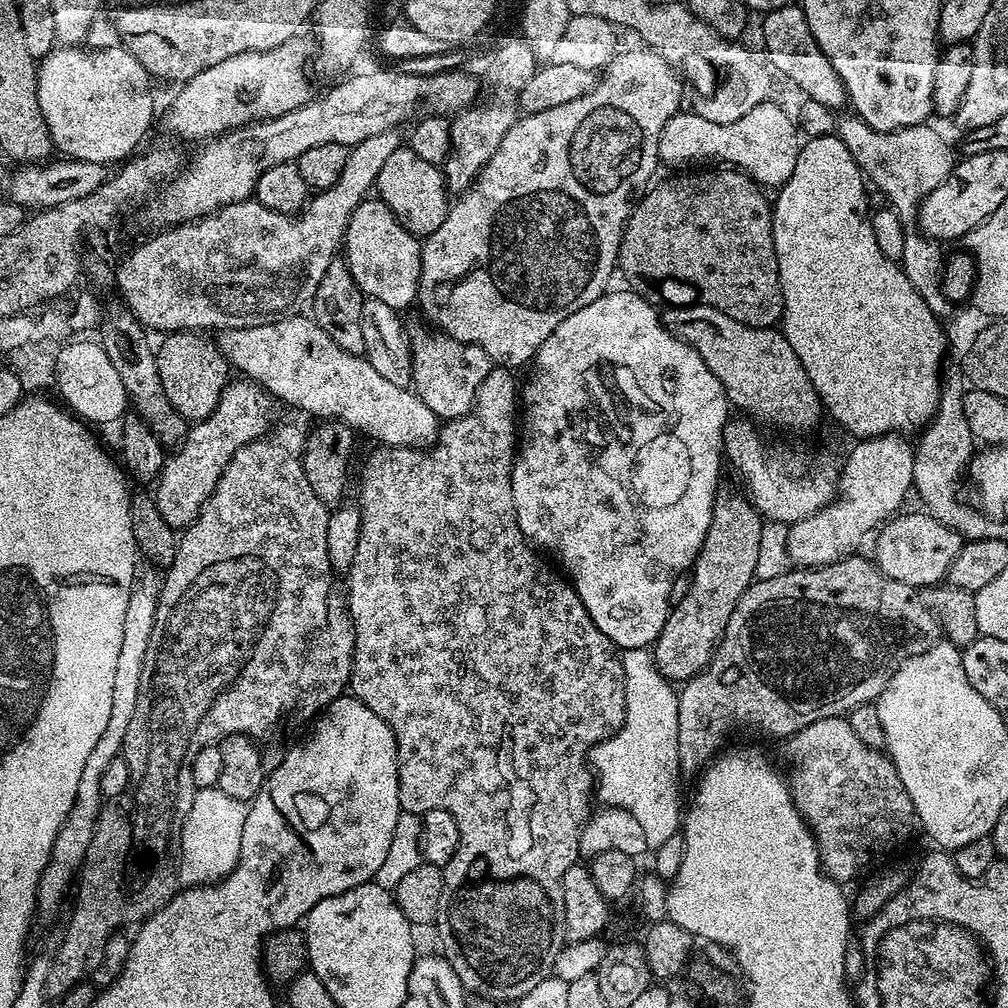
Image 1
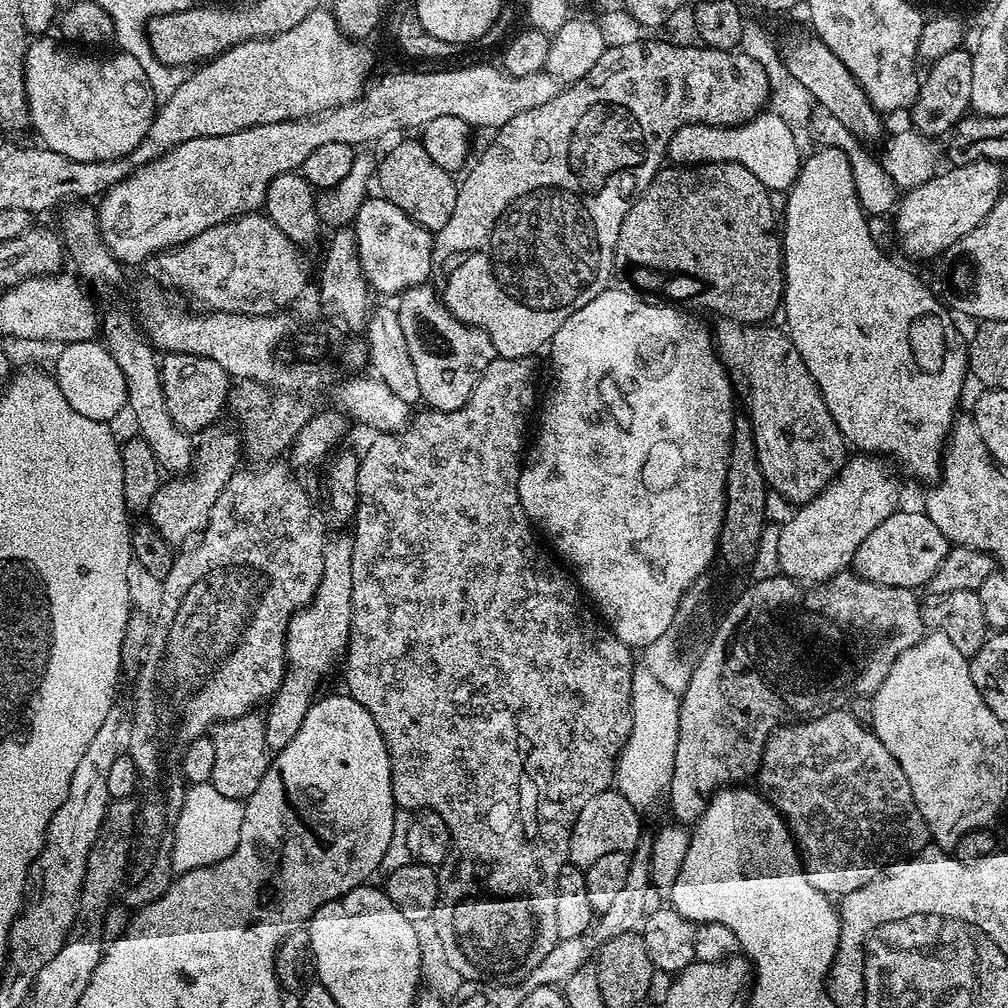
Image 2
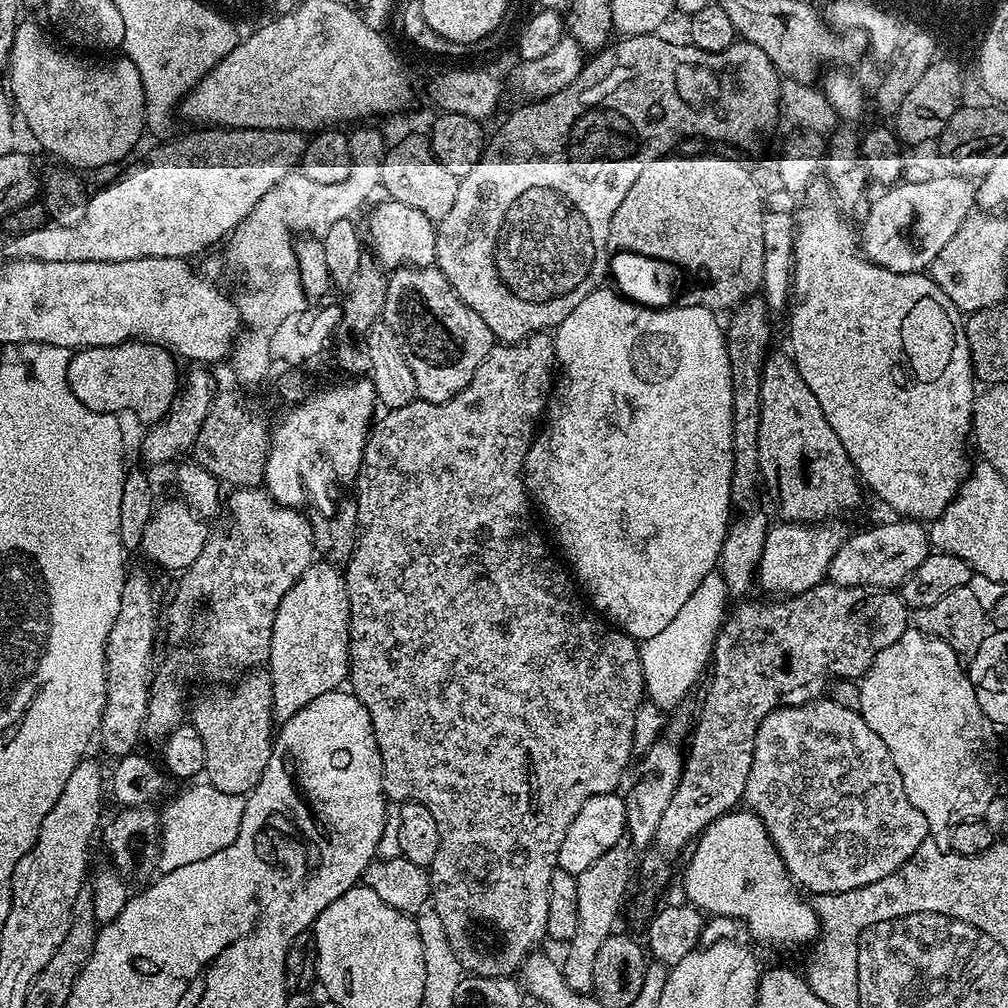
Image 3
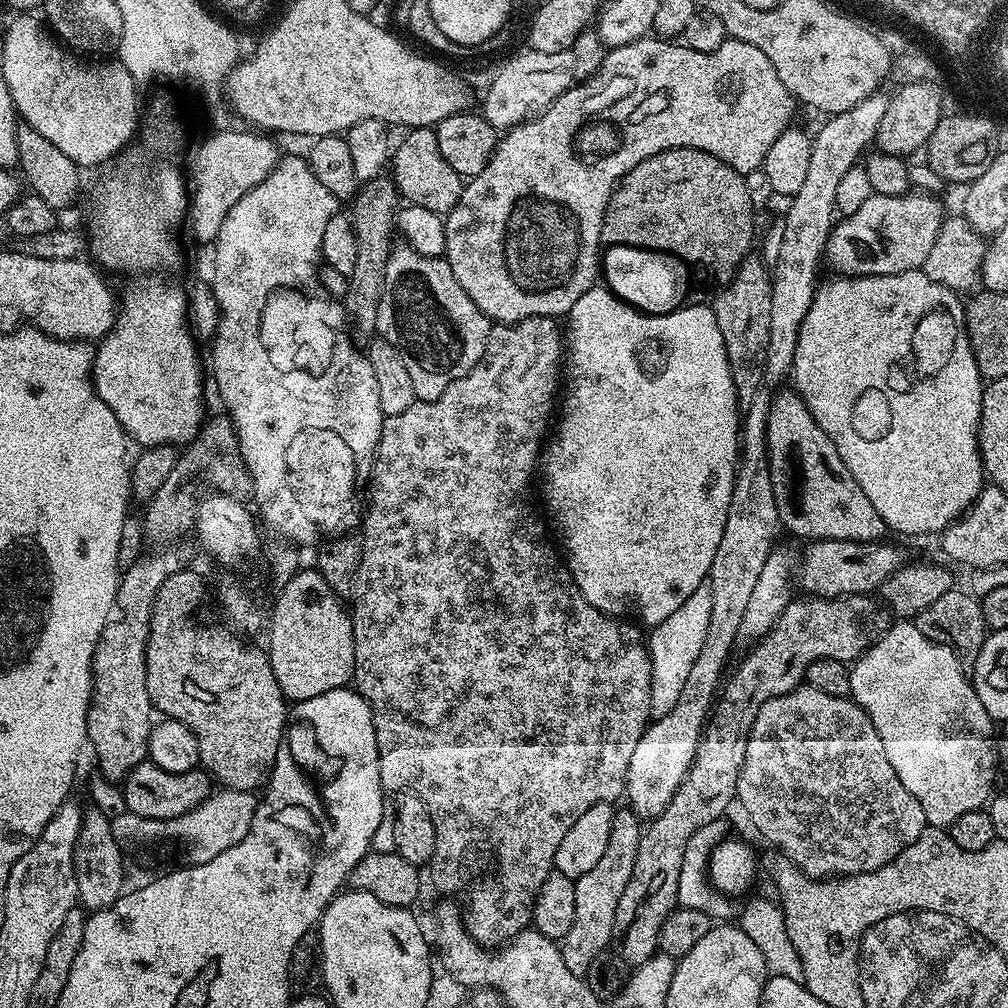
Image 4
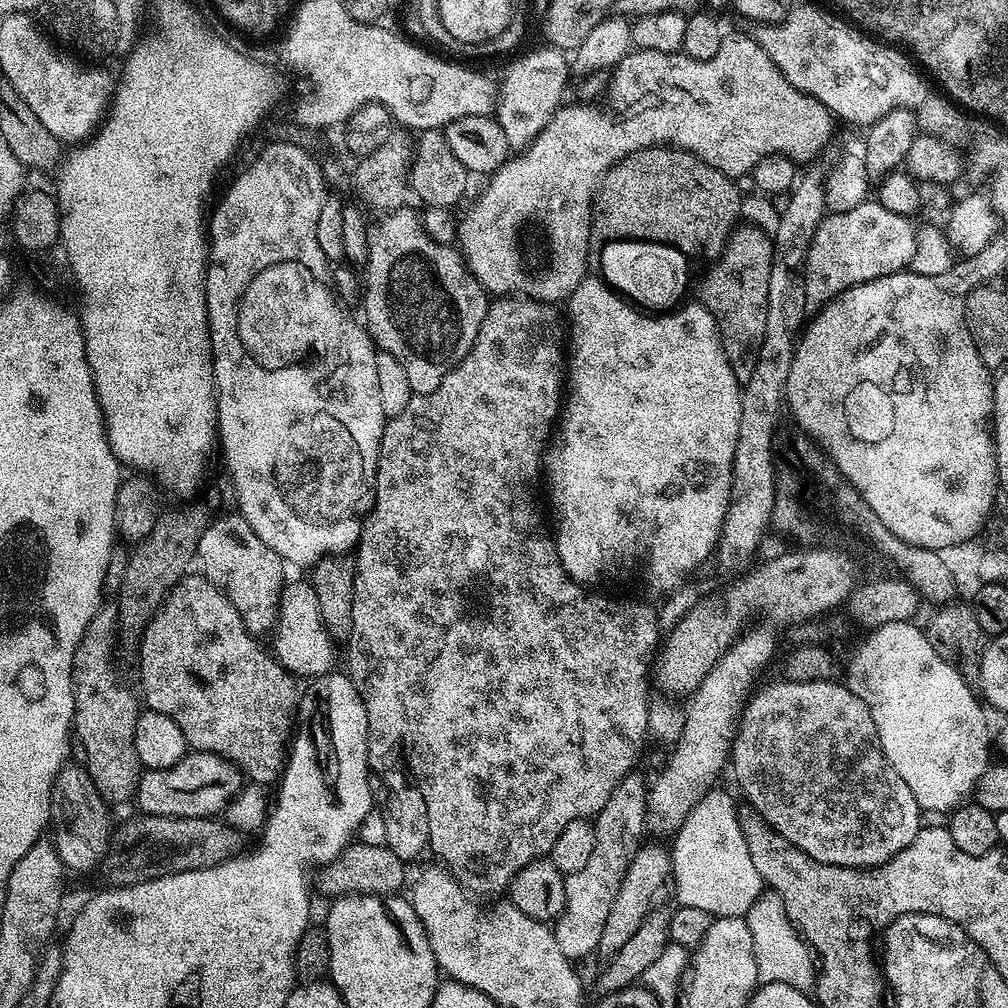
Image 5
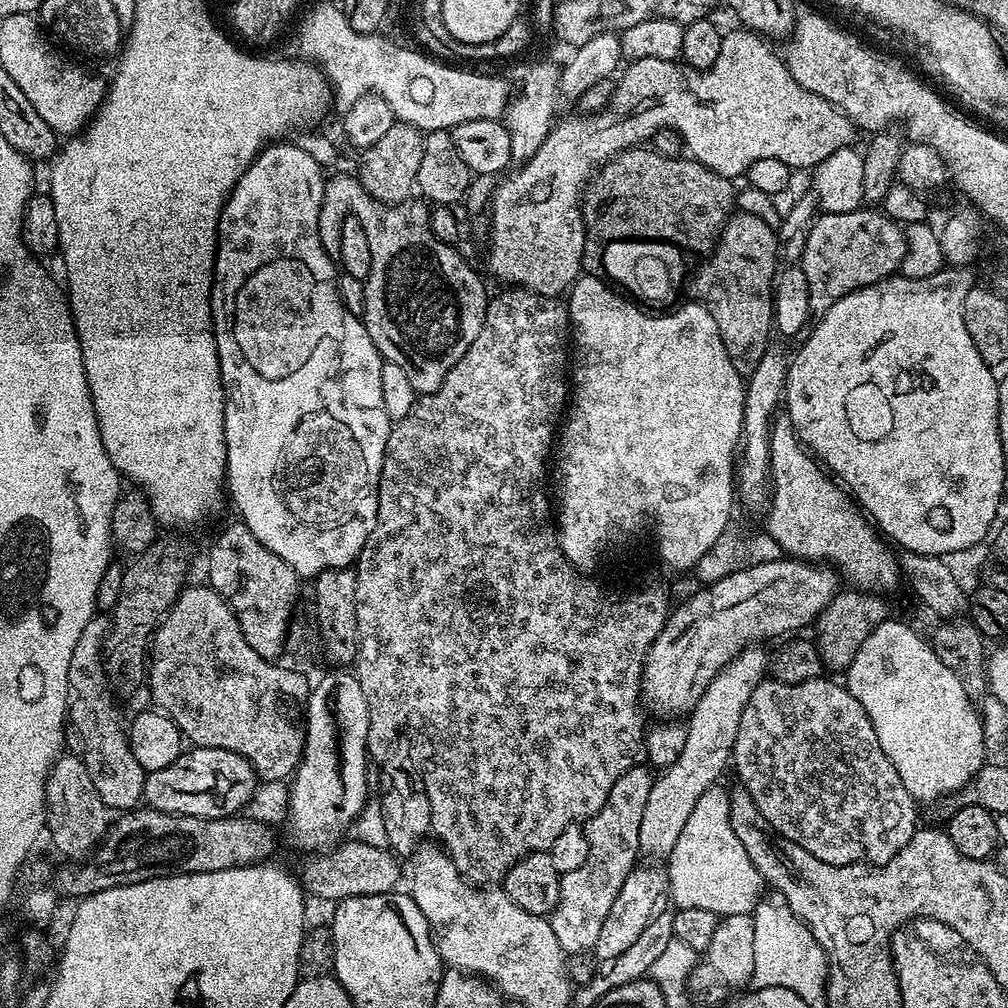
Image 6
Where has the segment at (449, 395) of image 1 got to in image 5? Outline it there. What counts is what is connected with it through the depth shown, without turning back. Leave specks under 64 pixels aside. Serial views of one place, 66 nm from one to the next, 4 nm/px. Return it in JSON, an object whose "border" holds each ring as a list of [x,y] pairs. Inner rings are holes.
{"border":[[[412,206],[399,208],[397,212],[389,212],[383,217],[384,220],[380,226],[371,231],[368,238],[368,263],[366,271],[368,273],[362,276],[362,301],[364,300],[364,316],[368,319],[366,323],[366,331],[372,337],[372,343],[382,352],[394,354],[394,358],[398,358],[398,362],[402,362],[402,370],[406,370],[406,378],[410,381],[413,393],[418,396],[425,396],[434,390],[438,390],[438,386],[442,382],[442,378],[446,378],[446,374],[450,374],[450,370],[454,370],[462,362],[462,358],[466,358],[466,354],[474,346],[474,338],[478,338],[478,330],[482,326],[482,318],[486,318],[488,306],[490,303],[489,295],[484,288],[468,273],[463,259],[455,247],[447,244],[438,244],[425,235],[421,217],[418,212],[412,209]]]}

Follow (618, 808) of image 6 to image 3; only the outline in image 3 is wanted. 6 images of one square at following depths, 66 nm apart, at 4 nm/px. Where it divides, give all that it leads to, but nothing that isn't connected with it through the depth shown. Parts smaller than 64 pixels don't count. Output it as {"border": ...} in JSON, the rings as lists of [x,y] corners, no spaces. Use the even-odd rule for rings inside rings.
{"border":[[[627,843],[616,844],[590,870],[582,870],[582,874],[576,877],[578,886],[578,930],[574,930],[574,938],[567,941],[568,957],[562,960],[562,971],[566,978],[566,984],[570,990],[592,992],[594,986],[594,954],[602,942],[606,942],[608,936],[613,935],[616,924],[616,915],[624,904],[624,895],[628,892],[628,883],[632,880],[632,868],[634,872],[634,853]]]}

